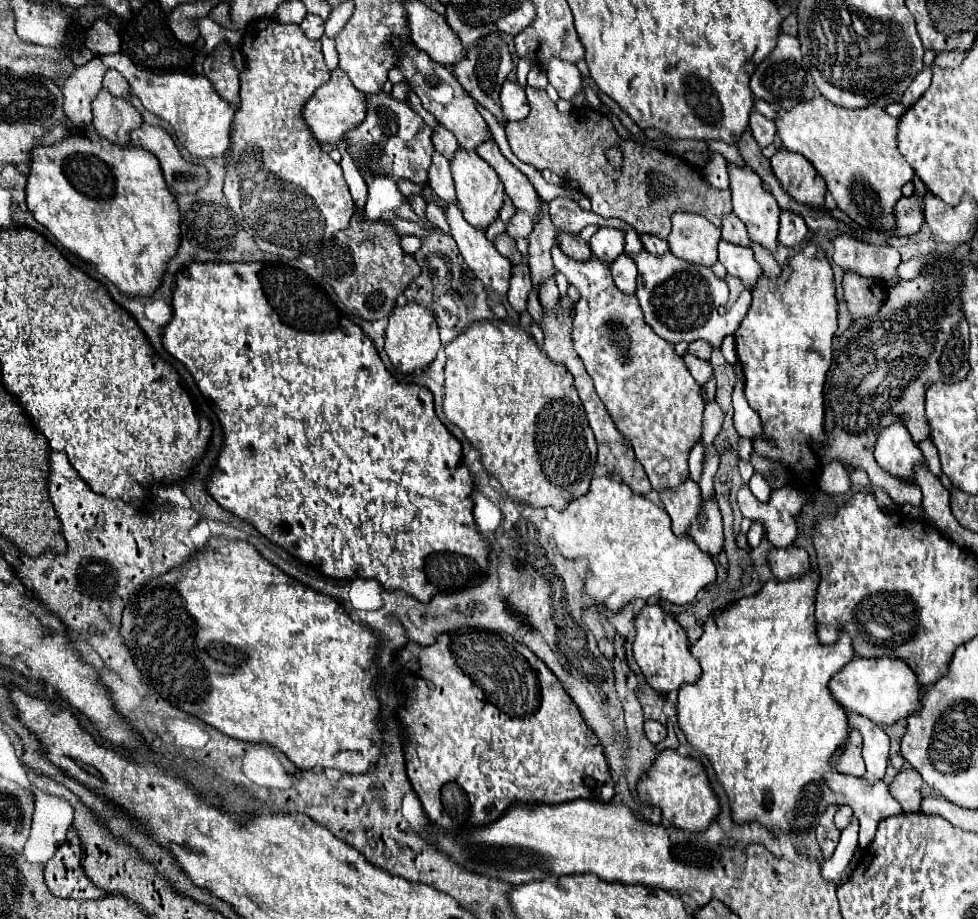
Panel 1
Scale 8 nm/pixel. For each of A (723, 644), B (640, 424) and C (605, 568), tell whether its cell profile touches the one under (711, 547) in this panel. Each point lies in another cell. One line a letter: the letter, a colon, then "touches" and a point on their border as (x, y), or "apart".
A: apart
B: apart
C: touches (699, 548)

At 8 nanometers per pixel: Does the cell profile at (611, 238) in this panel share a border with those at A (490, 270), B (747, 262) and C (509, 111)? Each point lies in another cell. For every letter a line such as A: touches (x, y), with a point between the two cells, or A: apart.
A: apart
B: apart
C: apart

